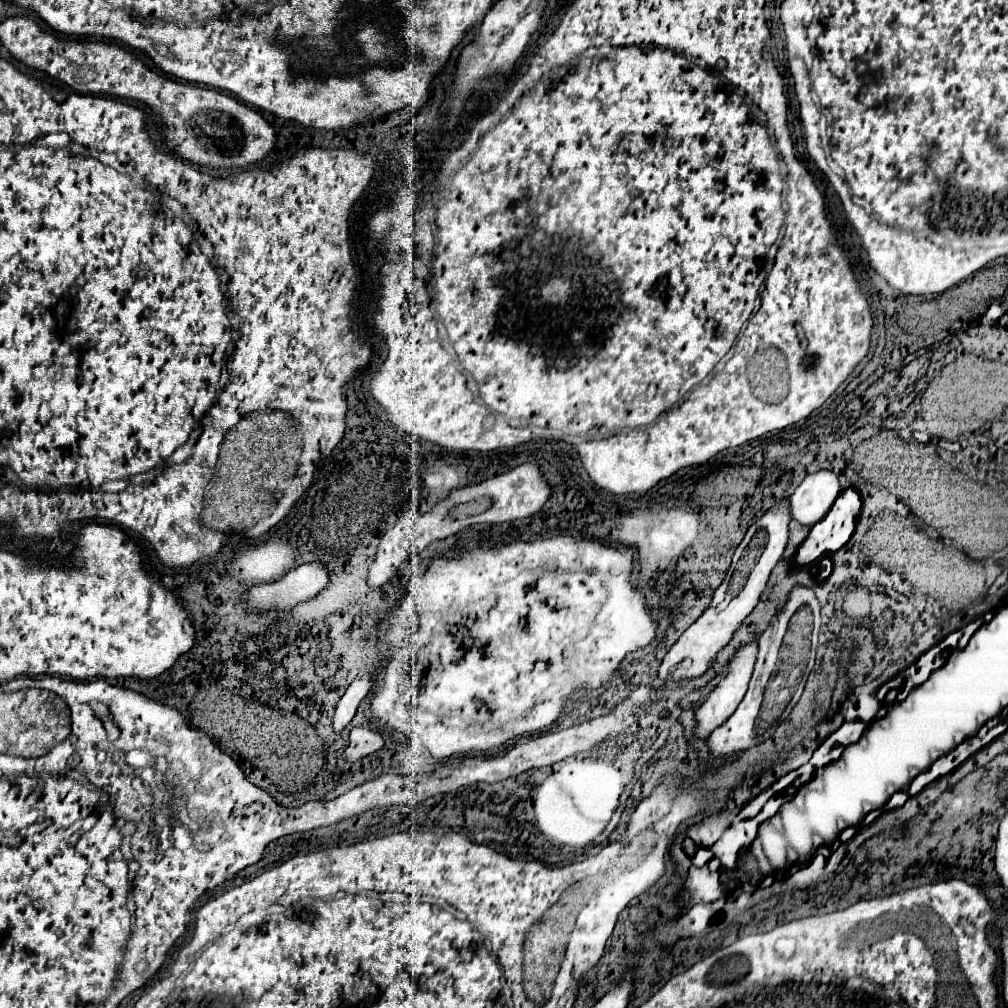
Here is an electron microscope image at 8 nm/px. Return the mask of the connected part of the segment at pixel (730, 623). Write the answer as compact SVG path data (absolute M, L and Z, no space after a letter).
M782 497L778 499L756 523L752 523L738 545L734 559L726 571L726 577L722 585L714 591L710 605L706 611L680 635L680 639L672 645L672 649L666 653L660 669L658 679L660 681L680 681L680 679L694 679L700 677L710 661L716 657L716 653L732 639L732 633L740 627L744 617L756 607L762 589L766 587L770 571L776 567L776 563L782 559L786 541L788 541L788 523L790 523L790 499Z

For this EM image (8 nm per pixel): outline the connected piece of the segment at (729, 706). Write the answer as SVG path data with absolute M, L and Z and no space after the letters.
M756 639L736 649L728 663L726 677L716 685L710 697L696 709L698 737L708 737L718 725L722 725L734 713L734 709L738 707L748 689L748 681L756 665L756 653L758 653Z

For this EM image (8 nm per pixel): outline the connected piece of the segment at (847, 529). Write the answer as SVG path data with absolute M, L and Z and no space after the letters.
M854 487L844 489L830 507L830 513L826 513L826 517L822 517L822 521L812 527L806 545L798 549L794 561L798 565L800 563L808 565L822 555L834 553L840 547L844 547L856 529L860 513L862 513L860 493Z

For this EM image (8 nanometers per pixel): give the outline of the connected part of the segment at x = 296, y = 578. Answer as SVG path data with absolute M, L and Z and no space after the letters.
M322 561L304 563L274 583L250 587L244 605L246 611L284 611L314 599L328 583L330 573Z

